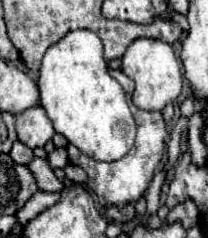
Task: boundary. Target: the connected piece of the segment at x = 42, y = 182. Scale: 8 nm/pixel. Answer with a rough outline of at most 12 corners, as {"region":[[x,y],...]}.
{"region":[[45,158],[29,164],[39,190],[61,192],[63,182]]}

